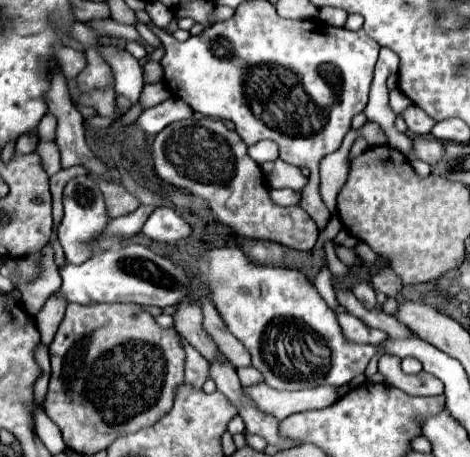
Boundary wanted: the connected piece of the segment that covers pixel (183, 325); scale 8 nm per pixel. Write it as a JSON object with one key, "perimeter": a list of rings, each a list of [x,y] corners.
{"perimeter":[[[193,301],[179,303],[179,311],[173,315],[173,319],[179,335],[187,339],[189,345],[193,345],[209,363],[215,359],[225,359],[225,355],[219,351],[215,341],[203,329],[203,313],[197,303]]]}

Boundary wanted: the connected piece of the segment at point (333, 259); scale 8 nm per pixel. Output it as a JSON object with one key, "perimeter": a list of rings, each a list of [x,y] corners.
{"perimeter":[[[325,241],[323,245],[328,261],[328,268],[334,276],[346,276],[351,272],[335,255],[335,247],[333,247],[333,241]]]}

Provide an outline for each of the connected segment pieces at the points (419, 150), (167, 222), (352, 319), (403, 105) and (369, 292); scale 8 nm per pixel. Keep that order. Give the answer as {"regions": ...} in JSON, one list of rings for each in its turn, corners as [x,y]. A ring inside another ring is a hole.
{"regions":[[[[417,137],[417,139],[413,139],[413,151],[415,151],[417,159],[433,165],[443,157],[443,143],[437,139]]],[[[157,207],[147,219],[147,223],[143,225],[143,233],[153,241],[175,243],[175,241],[187,239],[191,235],[191,227],[185,223],[181,215],[177,215],[175,209]]],[[[343,313],[337,315],[337,321],[343,329],[343,335],[347,341],[351,343],[361,343],[361,345],[381,345],[389,335],[385,331],[379,329],[371,329],[367,327],[363,321],[359,321],[355,315],[351,313]]],[[[395,89],[389,93],[389,105],[395,115],[401,115],[411,105],[411,99],[407,99],[407,95],[403,95],[403,91]]],[[[367,283],[355,285],[355,287],[353,287],[353,295],[355,295],[367,309],[371,309],[371,307],[377,305],[377,301],[375,301],[375,291],[373,291],[373,287],[367,285]]]]}

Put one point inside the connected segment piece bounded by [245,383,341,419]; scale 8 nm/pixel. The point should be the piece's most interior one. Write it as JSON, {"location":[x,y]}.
{"location":[279,403]}

